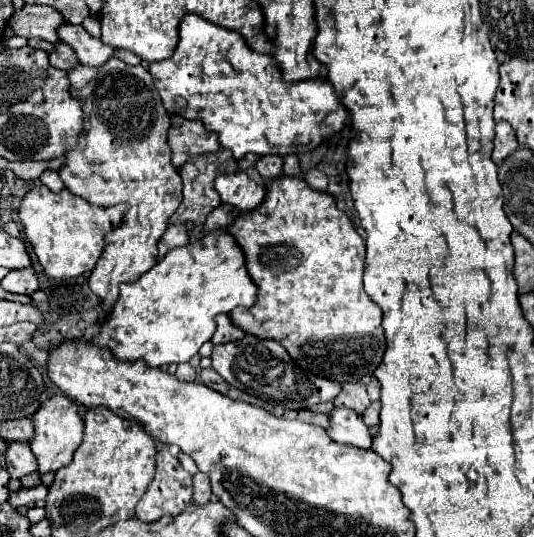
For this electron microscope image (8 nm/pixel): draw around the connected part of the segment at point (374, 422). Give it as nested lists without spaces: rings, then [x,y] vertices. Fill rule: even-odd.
[[[377,400],[371,402],[369,407],[363,413],[363,421],[367,426],[377,426],[379,424],[379,416],[381,411],[381,402]]]

